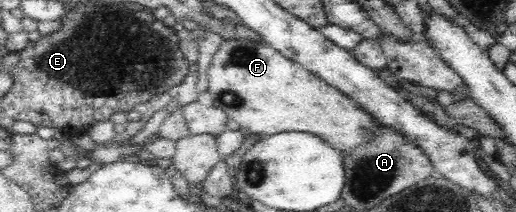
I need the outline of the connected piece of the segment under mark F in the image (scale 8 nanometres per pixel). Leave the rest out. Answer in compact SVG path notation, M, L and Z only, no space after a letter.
M224 39L211 59L207 78L207 91L214 97L213 106L224 110L231 120L237 121L242 133L263 133L267 136L286 132L310 133L323 138L342 155L369 140L380 125L352 98L324 83L324 80L314 76L313 73L300 67L300 64L284 57L284 54L264 42Z

